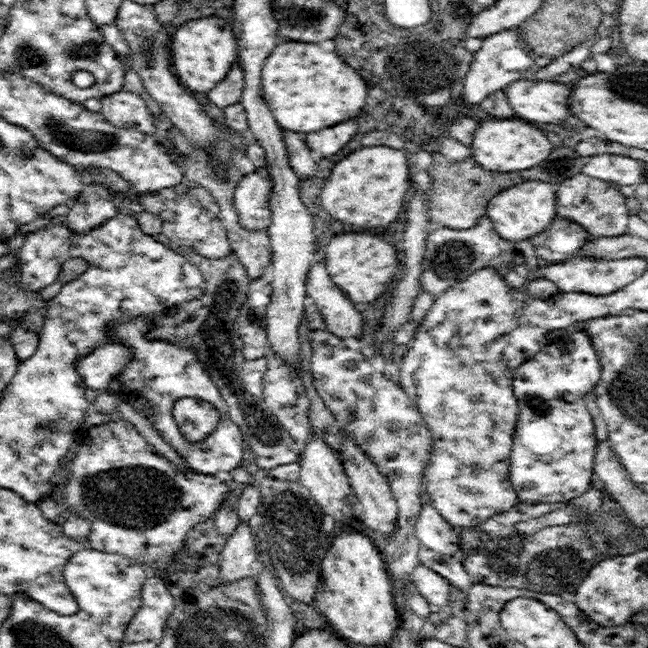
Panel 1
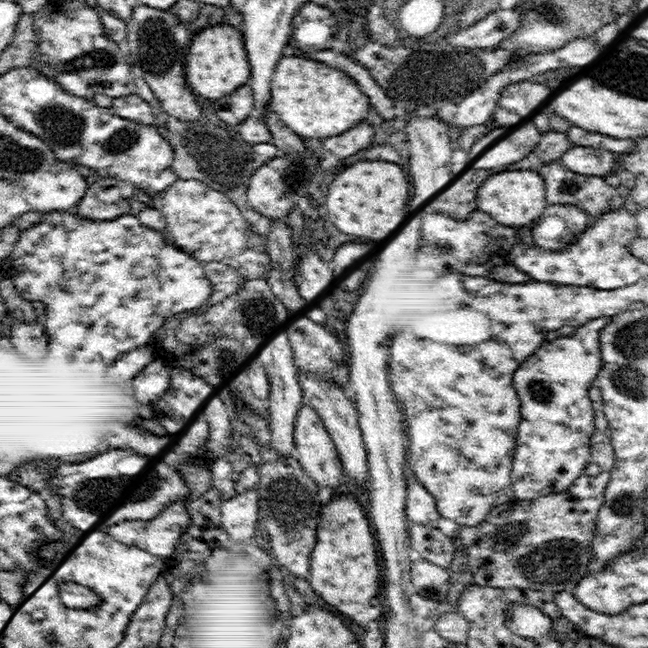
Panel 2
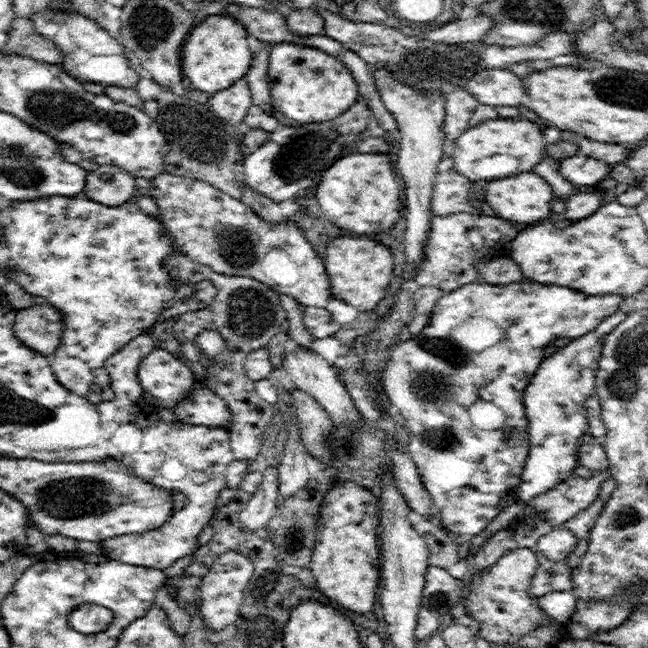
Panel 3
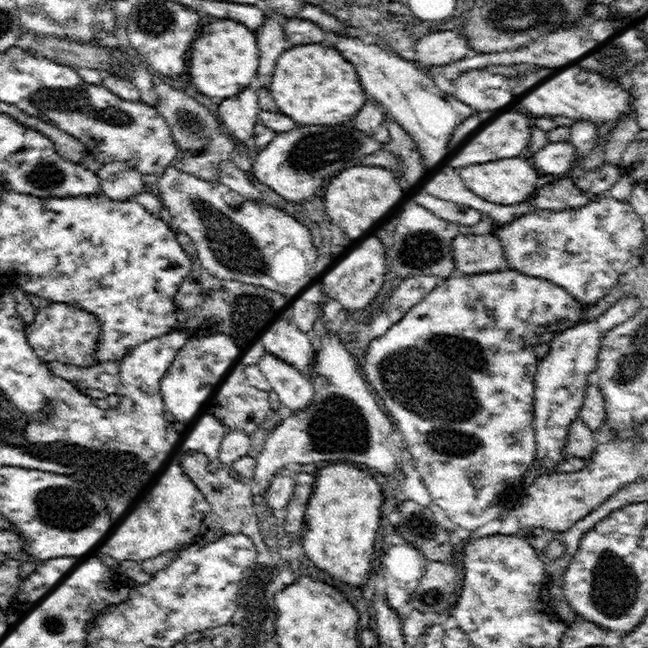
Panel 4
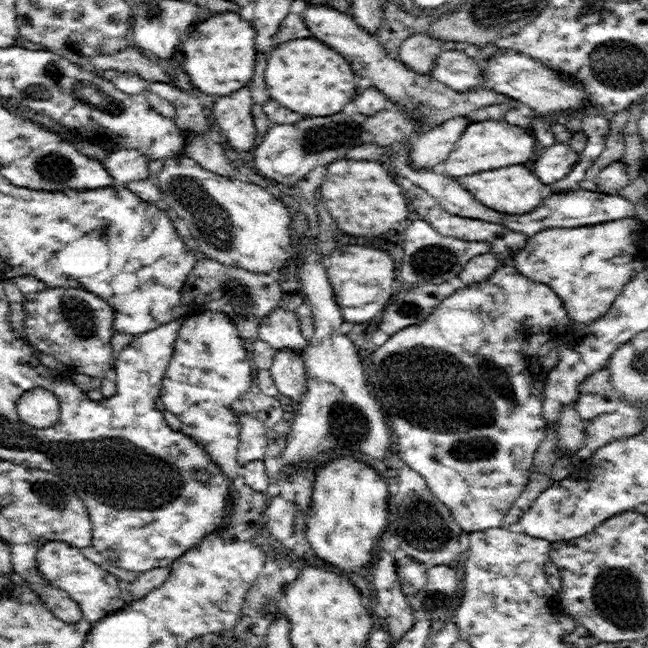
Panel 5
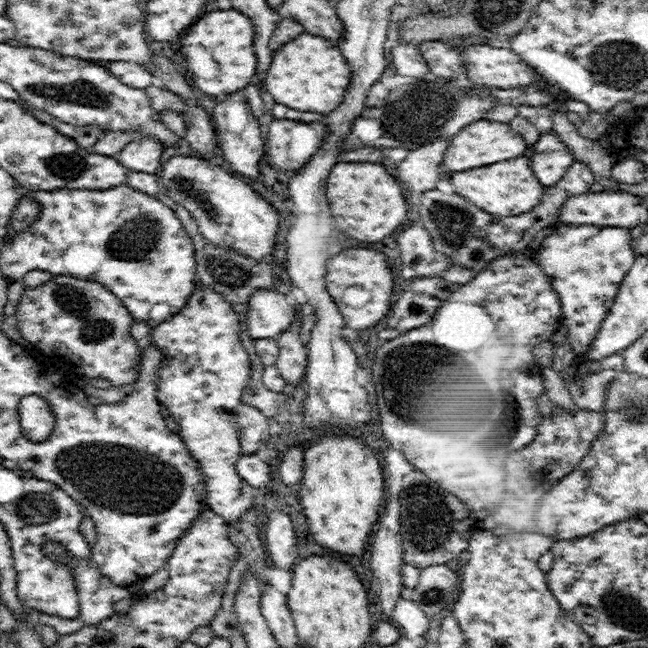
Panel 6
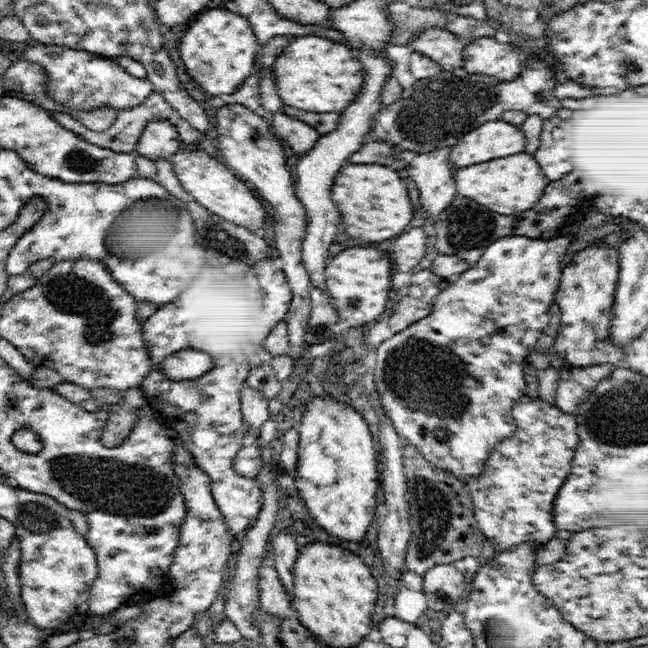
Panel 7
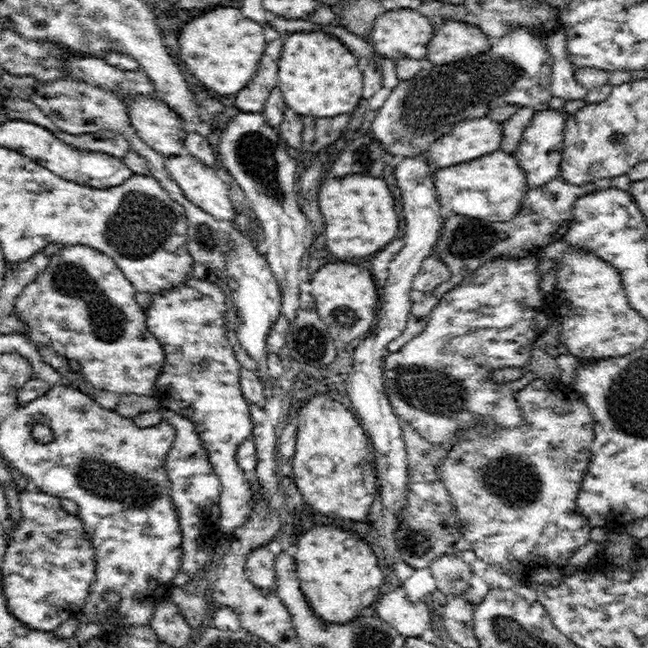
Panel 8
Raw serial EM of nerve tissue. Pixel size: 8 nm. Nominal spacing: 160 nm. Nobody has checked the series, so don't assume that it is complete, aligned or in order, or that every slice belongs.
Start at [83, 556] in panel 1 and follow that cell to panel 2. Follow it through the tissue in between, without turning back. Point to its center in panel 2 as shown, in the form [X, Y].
[69, 640]

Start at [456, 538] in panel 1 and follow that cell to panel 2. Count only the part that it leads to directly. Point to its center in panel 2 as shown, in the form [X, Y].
[421, 508]

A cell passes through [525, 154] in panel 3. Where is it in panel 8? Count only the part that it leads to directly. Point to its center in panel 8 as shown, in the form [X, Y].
[468, 141]

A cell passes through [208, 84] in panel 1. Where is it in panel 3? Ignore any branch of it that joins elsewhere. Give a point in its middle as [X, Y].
[217, 56]

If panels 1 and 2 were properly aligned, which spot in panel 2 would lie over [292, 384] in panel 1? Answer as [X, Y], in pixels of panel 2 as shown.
[281, 371]

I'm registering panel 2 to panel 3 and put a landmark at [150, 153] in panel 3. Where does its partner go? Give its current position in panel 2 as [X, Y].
[155, 159]

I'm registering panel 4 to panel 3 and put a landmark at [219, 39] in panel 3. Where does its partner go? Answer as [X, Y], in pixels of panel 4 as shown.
[223, 43]

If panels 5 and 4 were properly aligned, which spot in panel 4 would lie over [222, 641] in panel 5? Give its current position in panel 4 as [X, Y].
[215, 634]

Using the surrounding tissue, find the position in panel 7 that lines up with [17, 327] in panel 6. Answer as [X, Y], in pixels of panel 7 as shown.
[8, 327]

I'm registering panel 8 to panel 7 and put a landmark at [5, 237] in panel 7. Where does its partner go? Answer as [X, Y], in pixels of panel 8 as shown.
[1, 231]

